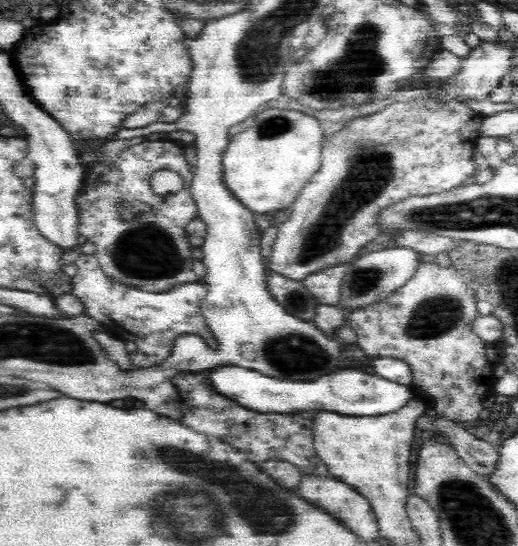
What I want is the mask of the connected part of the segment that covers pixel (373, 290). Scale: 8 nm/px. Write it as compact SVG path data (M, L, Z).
M385 244L382 248L357 256L349 263L341 278L340 301L337 302L337 306L354 310L366 310L375 306L404 286L416 272L416 266L420 265L423 258L426 258L424 254L414 249L397 245L390 247Z

